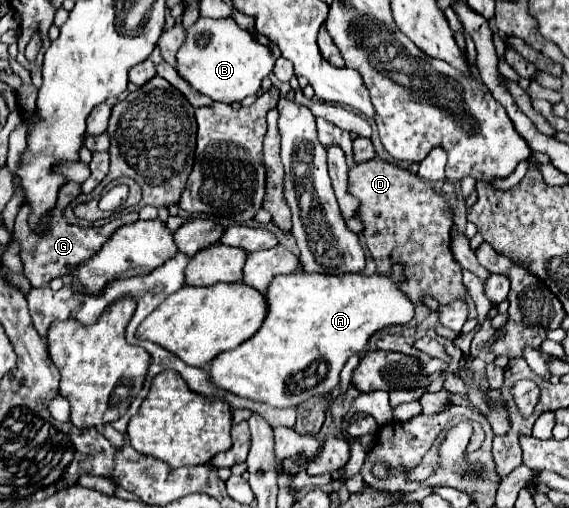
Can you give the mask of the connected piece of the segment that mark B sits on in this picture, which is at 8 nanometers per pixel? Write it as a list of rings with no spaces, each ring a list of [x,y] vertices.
[[[199,17],[199,21],[187,29],[187,41],[177,53],[179,75],[199,93],[221,103],[243,101],[247,95],[255,95],[273,67],[275,57],[271,49],[261,45],[249,31],[241,29],[235,19]]]

